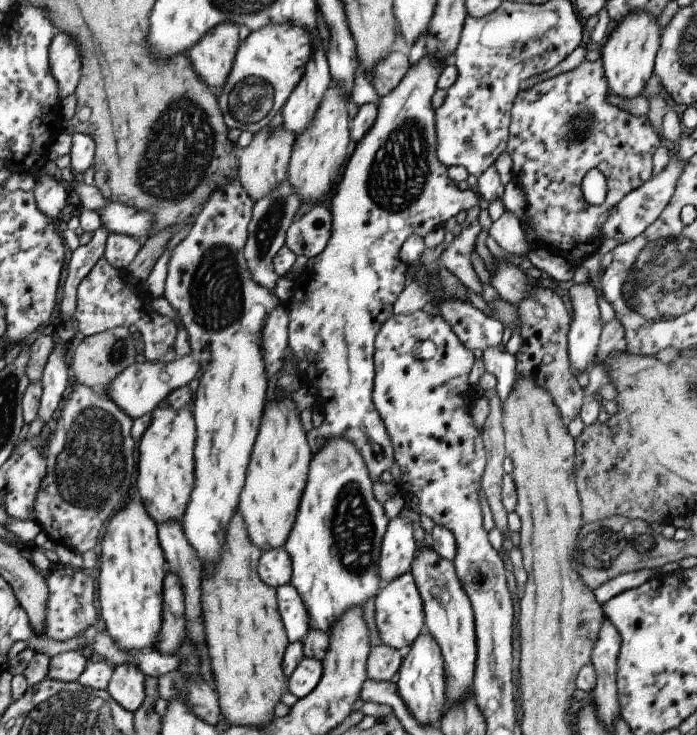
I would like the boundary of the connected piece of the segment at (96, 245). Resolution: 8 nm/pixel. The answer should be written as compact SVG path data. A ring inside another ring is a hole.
M101 225L93 231L93 236L87 244L78 247L71 253L67 262L67 274L63 280L63 298L57 311L59 312L57 324L63 326L67 320L71 320L76 305L76 288L79 281L89 272L93 263L102 256L108 231Z

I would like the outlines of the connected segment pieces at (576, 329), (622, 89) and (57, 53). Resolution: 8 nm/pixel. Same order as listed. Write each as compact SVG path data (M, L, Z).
M589 280L573 283L568 290L572 314L566 334L566 351L572 375L590 368L595 359L601 319L597 310L597 295Z
M647 11L628 12L617 24L613 24L599 51L609 93L623 98L639 95L652 74L659 43L660 28L657 19Z
M54 34L48 46L49 72L58 88L58 98L74 93L79 80L79 56L75 44L65 34Z

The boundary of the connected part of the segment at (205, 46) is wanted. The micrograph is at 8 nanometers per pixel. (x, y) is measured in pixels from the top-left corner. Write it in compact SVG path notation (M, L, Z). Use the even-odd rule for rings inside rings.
M223 21L210 28L206 35L187 50L192 69L209 88L222 86L229 74L240 43L237 31L235 23Z

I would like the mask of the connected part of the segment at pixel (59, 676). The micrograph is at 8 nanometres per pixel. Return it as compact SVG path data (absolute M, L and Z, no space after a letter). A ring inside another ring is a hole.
M81 651L54 654L49 659L46 678L64 683L75 682L89 661L90 657L85 652L81 654Z

